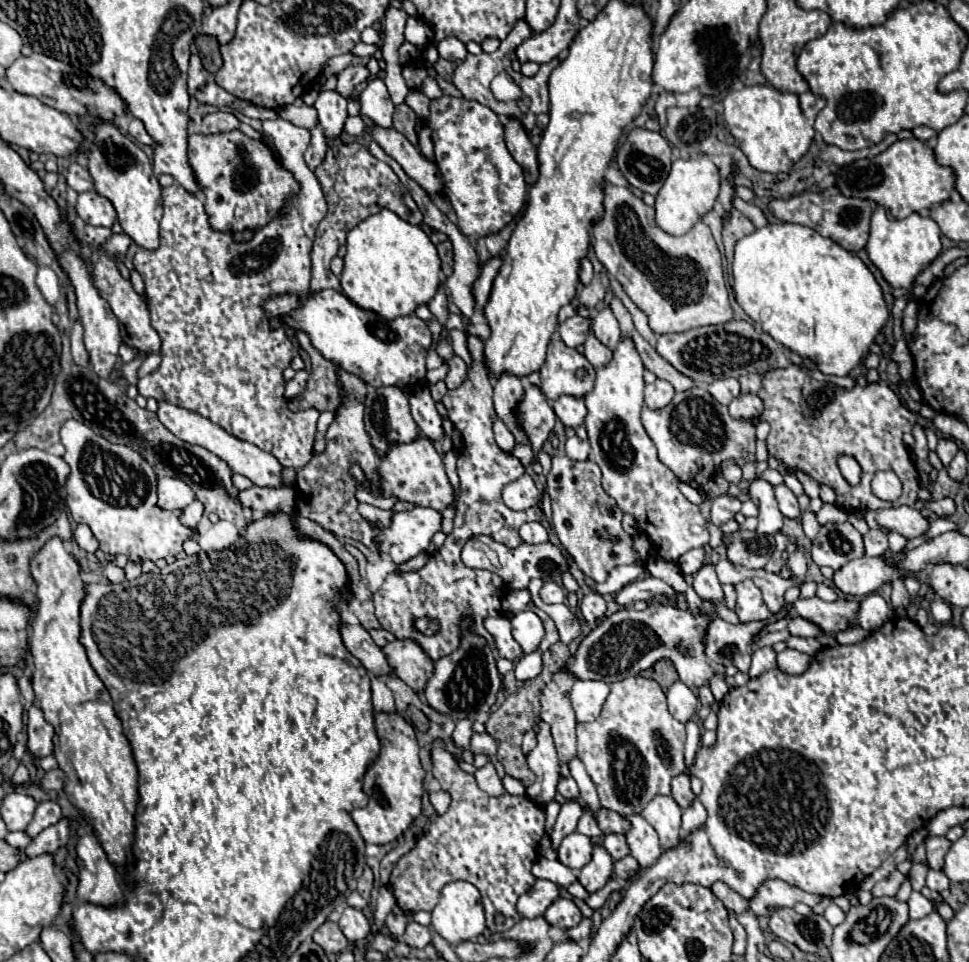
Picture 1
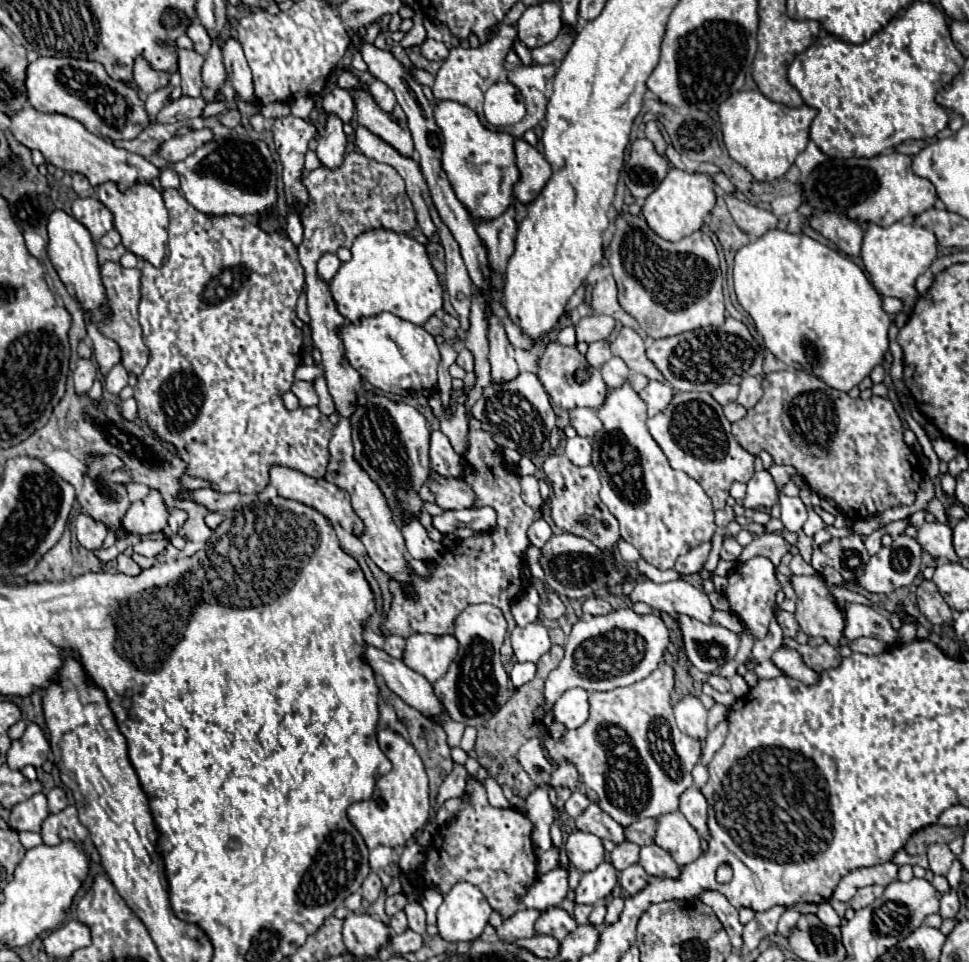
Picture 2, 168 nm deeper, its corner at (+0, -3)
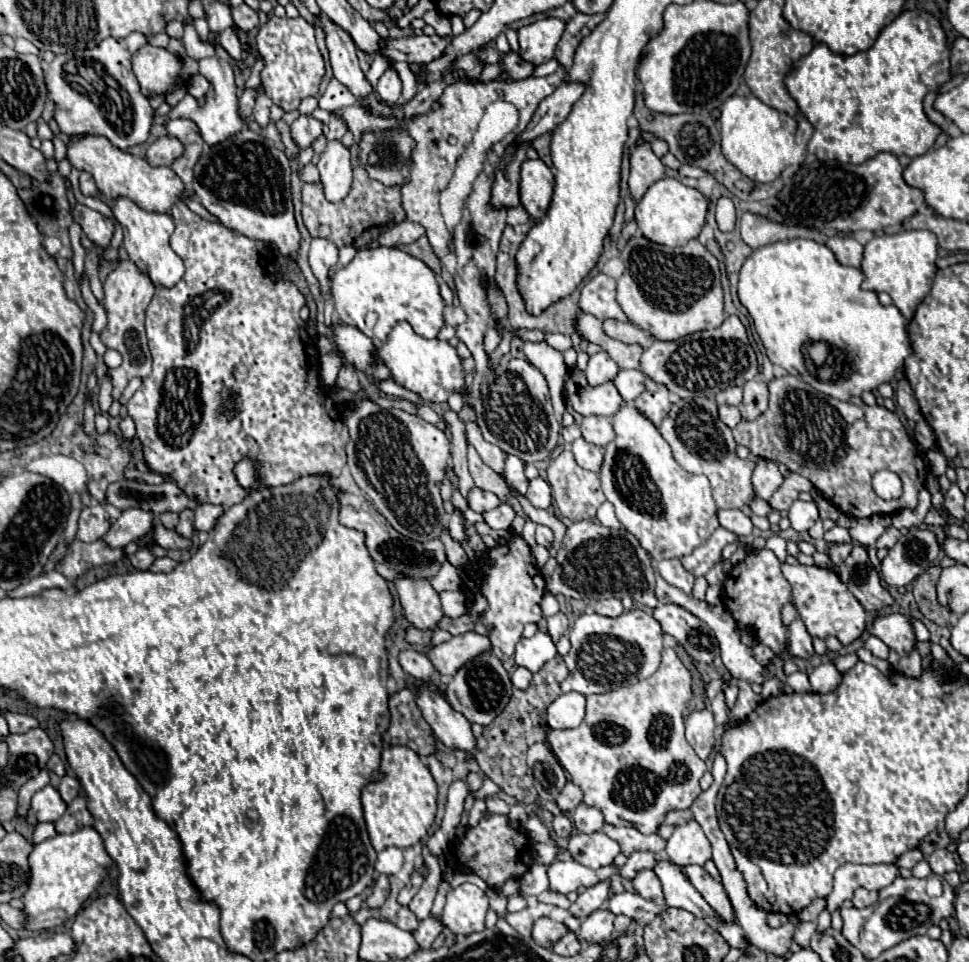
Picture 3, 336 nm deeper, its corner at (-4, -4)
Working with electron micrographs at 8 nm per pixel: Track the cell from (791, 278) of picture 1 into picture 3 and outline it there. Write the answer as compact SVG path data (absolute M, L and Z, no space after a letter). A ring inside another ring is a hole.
M796 238L766 244L746 258L740 270L738 298L752 316L754 328L774 364L806 380L818 392L848 400L866 390L876 390L882 382L890 382L912 352L906 334L908 320L896 306L882 306L878 296L864 292L860 284L862 270L840 264L824 244ZM852 320L862 320L862 324ZM818 340L846 352L852 364L850 368L834 368L828 382L810 374L804 364L802 346Z

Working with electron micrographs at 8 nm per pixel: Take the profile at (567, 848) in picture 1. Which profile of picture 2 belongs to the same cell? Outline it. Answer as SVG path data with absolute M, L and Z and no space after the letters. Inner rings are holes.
M584 831L570 833L564 847L568 853L570 865L582 873L594 871L594 867L598 867L598 863L604 861L604 853L606 853L602 839Z

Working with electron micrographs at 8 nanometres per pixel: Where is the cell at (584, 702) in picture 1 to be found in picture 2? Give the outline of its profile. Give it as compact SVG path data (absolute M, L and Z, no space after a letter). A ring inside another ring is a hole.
M584 689L564 691L550 709L554 723L562 723L568 729L580 727L588 719L588 693Z

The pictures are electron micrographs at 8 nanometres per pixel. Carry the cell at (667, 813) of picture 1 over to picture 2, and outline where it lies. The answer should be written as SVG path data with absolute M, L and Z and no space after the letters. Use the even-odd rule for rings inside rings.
M680 811L658 817L656 845L668 851L680 867L692 863L702 855L698 833Z

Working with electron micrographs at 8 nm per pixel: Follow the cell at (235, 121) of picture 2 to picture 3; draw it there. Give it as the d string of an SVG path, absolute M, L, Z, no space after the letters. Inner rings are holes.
M246 90L246 92L238 98L238 112L240 112L242 118L250 118L250 116L252 116L256 92L258 92L258 90Z

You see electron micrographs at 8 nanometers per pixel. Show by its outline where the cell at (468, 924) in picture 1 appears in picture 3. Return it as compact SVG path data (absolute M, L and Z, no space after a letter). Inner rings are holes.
M462 884L448 892L442 914L442 924L454 934L470 936L484 930L488 912L488 896L474 884Z

